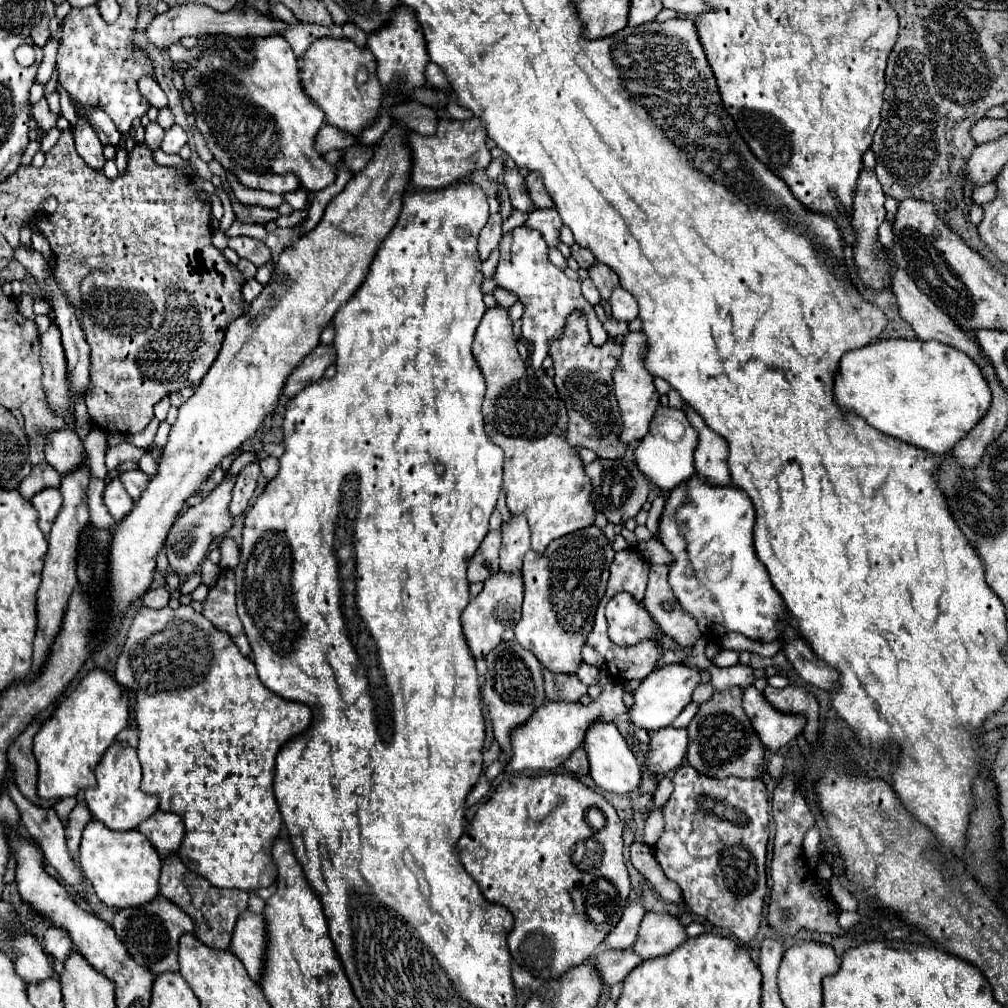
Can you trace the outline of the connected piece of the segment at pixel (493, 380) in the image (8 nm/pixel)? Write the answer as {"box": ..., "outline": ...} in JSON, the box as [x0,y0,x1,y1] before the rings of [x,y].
{"box":[472,304,596,554],"outline":[[[496,304],[486,310],[472,350],[486,378],[484,428],[488,438],[504,450],[504,488],[508,492],[510,514],[524,514],[528,518],[532,550],[542,554],[552,540],[592,526],[596,518],[590,500],[592,482],[584,472],[580,454],[566,442],[566,406],[548,374],[528,374],[516,350],[508,308]]]}

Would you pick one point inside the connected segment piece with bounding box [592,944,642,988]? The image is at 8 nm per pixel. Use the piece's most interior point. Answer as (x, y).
(614, 965)

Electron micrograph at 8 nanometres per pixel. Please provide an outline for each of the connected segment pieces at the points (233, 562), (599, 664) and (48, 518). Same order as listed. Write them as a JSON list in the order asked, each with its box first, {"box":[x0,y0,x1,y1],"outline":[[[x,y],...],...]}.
[{"box":[220,538,240,568],"outline":[[[224,538],[222,540],[220,552],[222,552],[222,560],[220,560],[222,568],[234,568],[234,566],[238,566],[240,548],[238,548],[238,544],[232,538]]]},{"box":[582,646,604,670],"outline":[[[584,646],[582,656],[584,656],[584,662],[586,662],[586,664],[592,664],[592,666],[596,666],[596,668],[600,668],[600,670],[604,668],[604,658],[602,658],[594,648]]]},{"box":[32,488,62,534],"outline":[[[44,488],[42,492],[38,492],[34,498],[32,498],[32,506],[38,510],[40,514],[40,530],[44,534],[50,534],[50,528],[52,528],[52,522],[54,518],[58,516],[60,512],[60,506],[62,506],[62,494],[58,488]]]}]

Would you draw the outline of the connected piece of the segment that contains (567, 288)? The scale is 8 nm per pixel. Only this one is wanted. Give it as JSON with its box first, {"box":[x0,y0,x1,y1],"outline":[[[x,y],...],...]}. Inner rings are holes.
{"box":[494,226,608,368],"outline":[[[520,226],[502,236],[500,262],[494,272],[494,278],[496,278],[498,286],[516,292],[518,300],[524,304],[522,336],[534,342],[534,354],[532,354],[532,362],[530,362],[534,368],[542,366],[544,358],[548,356],[548,344],[562,336],[566,318],[576,310],[580,310],[586,316],[588,332],[592,336],[594,346],[602,346],[608,340],[608,334],[606,334],[602,322],[596,318],[592,304],[588,304],[588,300],[582,296],[580,282],[570,280],[560,268],[556,268],[548,260],[548,246],[546,246],[542,234],[538,234],[538,230]]]}

